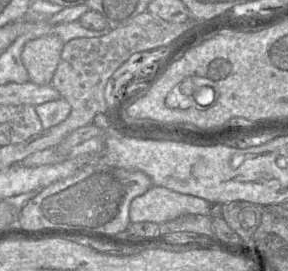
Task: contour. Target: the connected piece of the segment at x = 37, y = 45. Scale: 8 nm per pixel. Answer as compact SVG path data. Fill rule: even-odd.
M46 35L28 41L21 52L21 60L28 72L29 82L37 85L51 83L63 48L56 35Z

